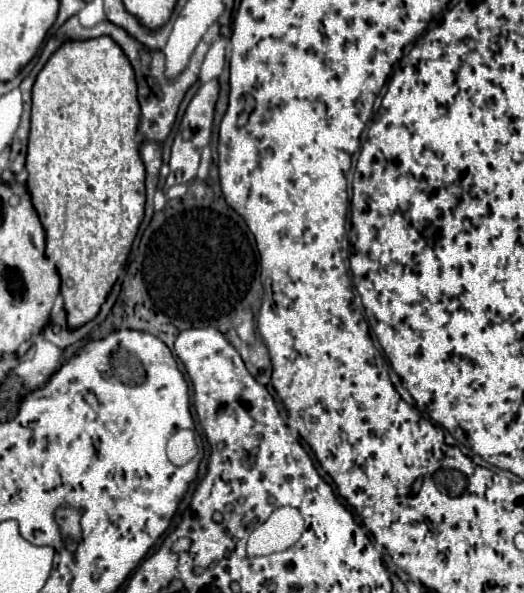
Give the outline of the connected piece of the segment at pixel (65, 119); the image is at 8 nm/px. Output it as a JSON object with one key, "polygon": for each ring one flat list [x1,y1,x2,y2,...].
{"polygon":[[102,35,96,39,84,39,84,41,66,41,44,65,44,69,38,73,34,87,32,87,32,125,30,125,30,141,28,141,28,157,26,157,26,169,28,169,28,191,34,203,34,209,40,215,40,221,46,231,46,255,54,261,58,267,58,273,62,277,62,297,64,297,64,307,68,313,68,325,70,327,80,327,86,321,94,319,100,305,106,301,106,295,110,287,114,285,118,273,124,267,124,261,130,253,132,241,136,237,138,225,144,217,144,163,138,153,138,143,136,143,136,133,138,133,138,123,140,123,140,103,136,97,136,79,134,79,134,69,124,57,124,51,112,37]]}

